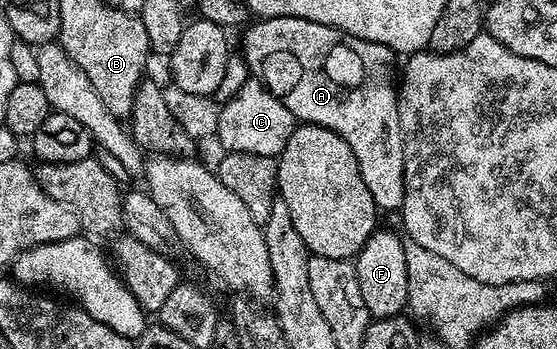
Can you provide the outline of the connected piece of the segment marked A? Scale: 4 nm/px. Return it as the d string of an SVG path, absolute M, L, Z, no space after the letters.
M299 17L258 18L244 28L240 54L244 56L252 78L257 79L287 109L291 109L294 120L314 123L323 129L331 129L351 145L355 161L359 161L359 173L371 192L378 212L400 212L405 188L405 162L403 161L403 133L399 129L399 105L395 75L393 79L393 59L395 52L390 47L380 48L381 67L369 67L373 55L371 45L359 37L351 37L334 27L319 25Z

